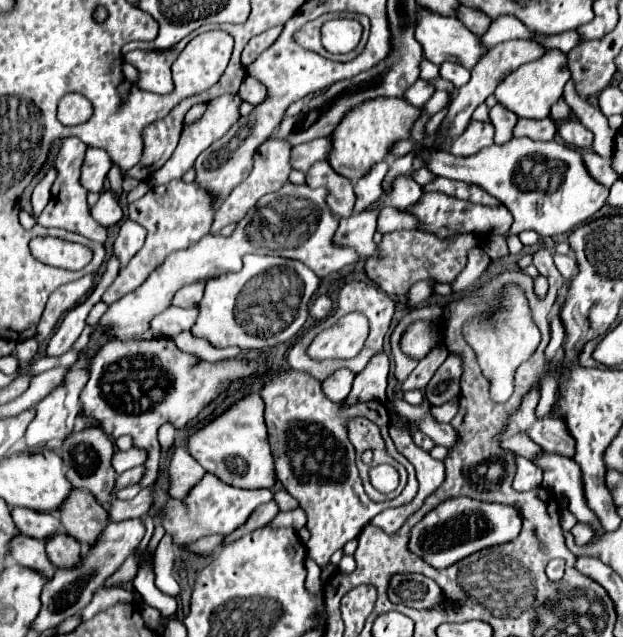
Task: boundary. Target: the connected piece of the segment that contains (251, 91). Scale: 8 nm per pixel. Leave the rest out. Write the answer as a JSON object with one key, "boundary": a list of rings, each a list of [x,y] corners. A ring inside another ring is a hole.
{"boundary":[[[246,78],[244,82],[242,82],[242,86],[240,86],[240,98],[242,100],[246,100],[246,102],[250,102],[250,104],[258,104],[258,102],[262,102],[262,98],[266,98],[266,86],[262,84],[262,82],[258,82],[256,78]]]}

